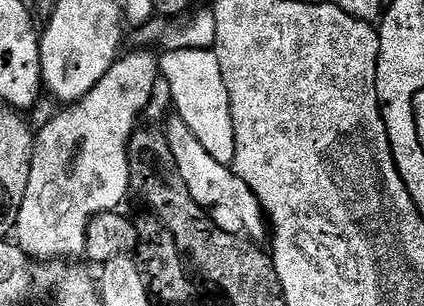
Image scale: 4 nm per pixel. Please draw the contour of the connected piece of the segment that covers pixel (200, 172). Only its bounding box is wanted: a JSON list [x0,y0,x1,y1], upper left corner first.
[163,115,269,243]

